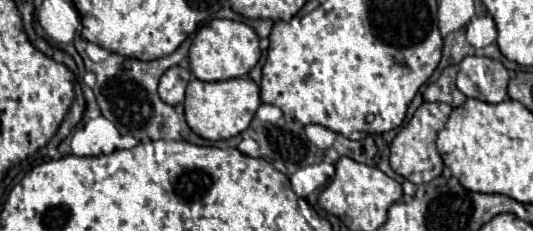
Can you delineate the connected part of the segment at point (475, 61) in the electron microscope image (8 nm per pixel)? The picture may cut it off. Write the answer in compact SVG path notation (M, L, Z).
M467 56L459 62L455 84L467 98L499 104L507 98L507 82L509 74L501 62L485 56Z

